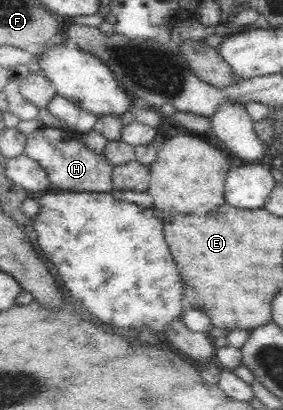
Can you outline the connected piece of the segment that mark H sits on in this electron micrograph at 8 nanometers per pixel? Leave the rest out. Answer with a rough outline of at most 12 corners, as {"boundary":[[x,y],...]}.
{"boundary":[[64,127],[26,134],[61,190],[112,191],[113,165]]}

